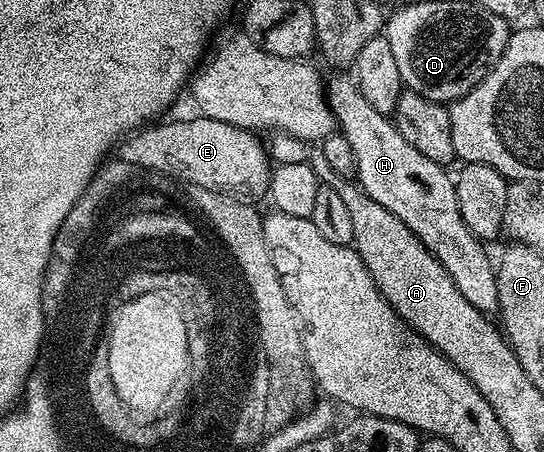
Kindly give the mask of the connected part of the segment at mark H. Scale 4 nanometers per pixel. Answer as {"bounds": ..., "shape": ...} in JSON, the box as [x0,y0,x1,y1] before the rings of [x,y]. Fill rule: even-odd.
{"bounds":[327,73,498,313],"shape":[[[337,73],[327,83],[327,98],[333,111],[333,118],[340,134],[347,137],[353,150],[355,179],[362,191],[371,201],[383,205],[447,269],[451,281],[475,305],[475,309],[486,313],[498,310],[495,263],[489,260],[482,244],[467,229],[463,217],[459,213],[457,188],[451,175],[440,163],[431,161],[431,157],[423,157],[415,145],[411,145],[399,133],[396,122],[392,118],[379,114],[371,105],[367,105],[367,97],[357,87],[356,78]]]}

